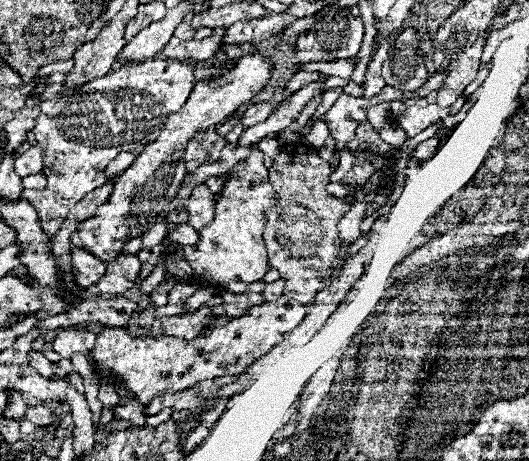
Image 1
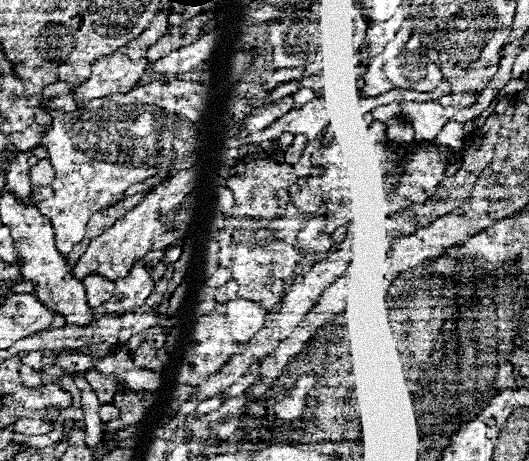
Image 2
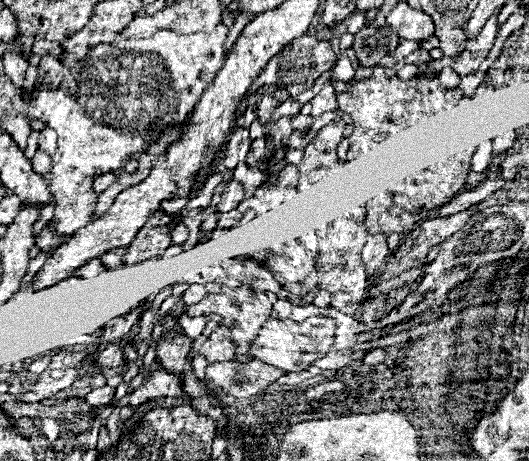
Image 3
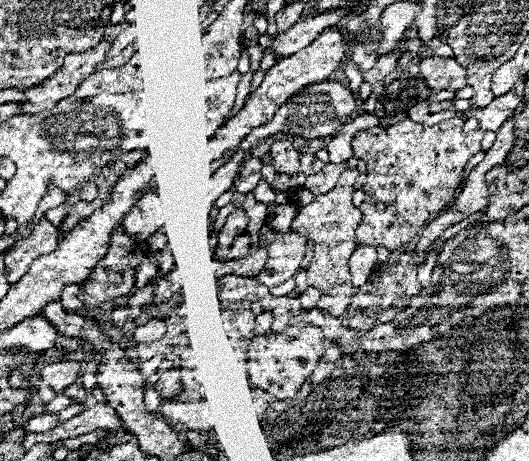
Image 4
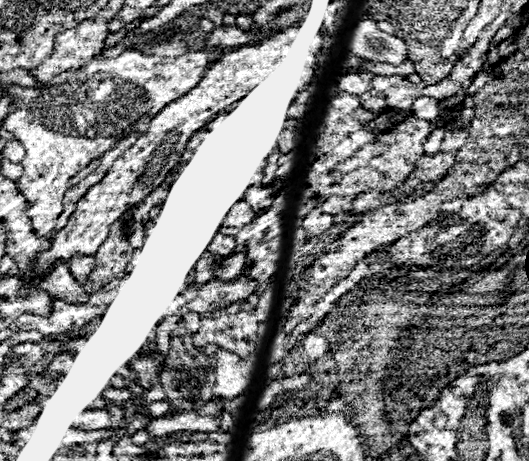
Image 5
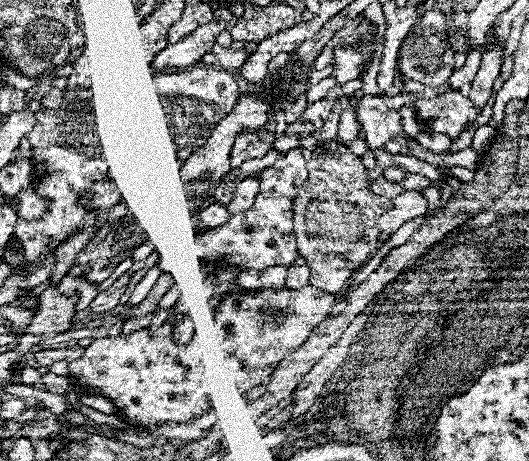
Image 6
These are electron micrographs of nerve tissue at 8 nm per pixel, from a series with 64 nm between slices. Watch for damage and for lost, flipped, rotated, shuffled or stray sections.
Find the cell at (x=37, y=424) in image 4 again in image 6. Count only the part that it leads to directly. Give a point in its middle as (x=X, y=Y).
(x=10, y=408)

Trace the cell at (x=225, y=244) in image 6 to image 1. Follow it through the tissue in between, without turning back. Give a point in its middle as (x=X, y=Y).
(x=235, y=253)

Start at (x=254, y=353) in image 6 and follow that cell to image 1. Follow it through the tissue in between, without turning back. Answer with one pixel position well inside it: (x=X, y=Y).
(x=224, y=350)

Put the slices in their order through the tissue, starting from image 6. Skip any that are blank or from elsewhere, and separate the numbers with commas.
6, 1, 2, 5, 3, 4

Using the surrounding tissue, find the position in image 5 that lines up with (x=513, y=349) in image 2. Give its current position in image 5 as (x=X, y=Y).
(x=493, y=321)

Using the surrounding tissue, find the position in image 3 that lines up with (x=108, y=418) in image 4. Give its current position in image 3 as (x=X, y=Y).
(x=163, y=382)

